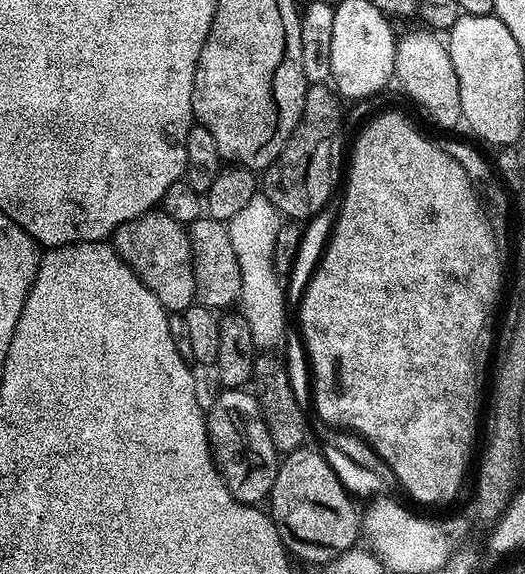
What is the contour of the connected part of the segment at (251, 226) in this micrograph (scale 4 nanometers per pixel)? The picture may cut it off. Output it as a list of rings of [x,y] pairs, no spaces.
[[[258,193],[253,195],[251,201],[247,201],[246,207],[235,213],[235,217],[227,223],[241,274],[239,311],[244,315],[247,325],[251,325],[253,343],[259,349],[271,349],[269,347],[276,343],[278,335],[285,331],[287,296],[282,284],[277,284],[279,275],[273,267],[275,237],[282,222],[283,217],[275,209],[275,205],[267,201],[264,193]]]

